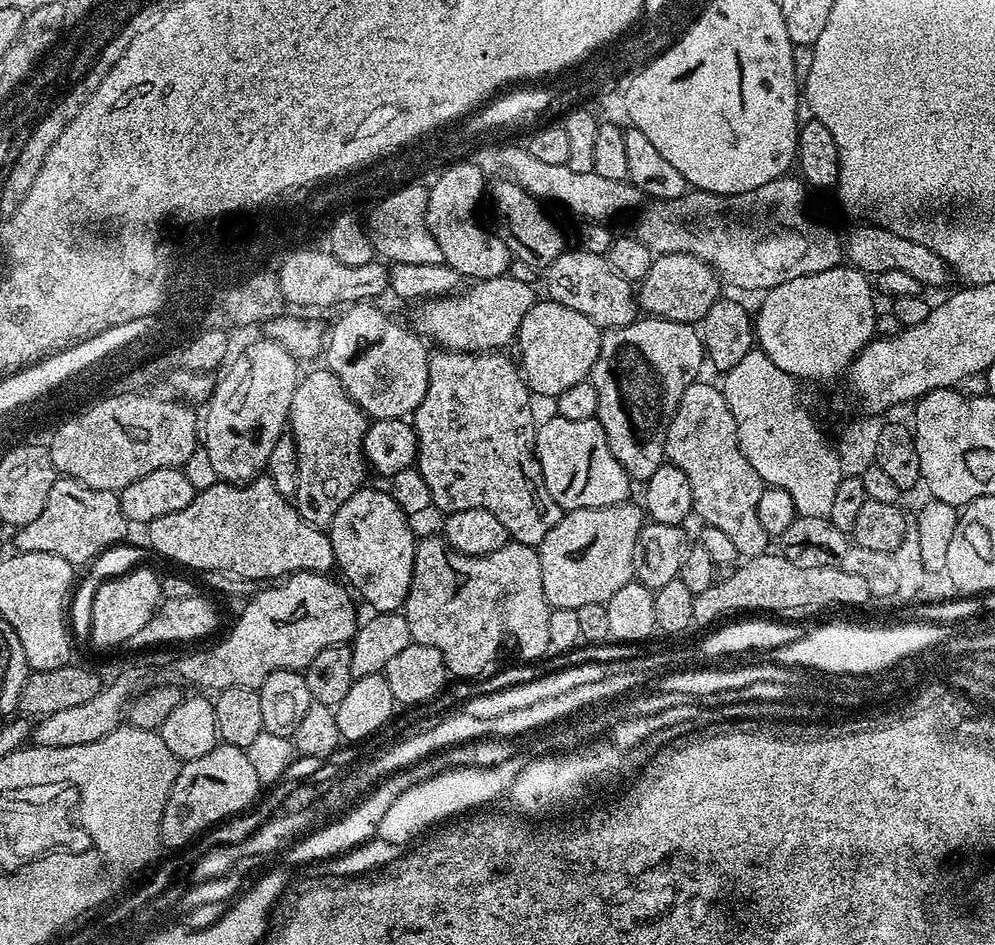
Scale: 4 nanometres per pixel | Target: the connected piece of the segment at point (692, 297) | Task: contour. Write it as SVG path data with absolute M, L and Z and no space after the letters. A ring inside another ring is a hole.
M675 252L674 254L666 254L665 256L657 255L653 259L650 270L646 274L646 278L640 281L638 285L638 304L641 309L644 308L649 317L659 318L662 320L673 320L674 322L682 322L683 324L696 324L706 314L706 310L710 310L710 306L714 306L716 300L721 299L722 281L717 276L714 269L706 262L702 262L698 258L694 258L690 254L682 254Z

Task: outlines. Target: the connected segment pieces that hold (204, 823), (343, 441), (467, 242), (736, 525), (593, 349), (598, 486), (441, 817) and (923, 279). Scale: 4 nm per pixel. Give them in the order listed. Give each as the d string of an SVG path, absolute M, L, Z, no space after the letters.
M217 743L210 754L185 760L179 765L172 789L164 802L160 823L160 842L165 849L183 849L191 845L205 830L249 807L261 795L262 785L247 751L233 744Z
M312 372L297 383L294 398L290 398L287 427L296 444L294 503L307 524L327 529L342 502L365 487L364 435L369 423L369 417L348 397L332 372Z
M451 163L445 168L445 172L430 184L428 191L428 229L438 242L445 263L461 278L472 282L493 280L505 275L514 259L509 245L503 239L500 241L494 233L487 232L476 221L476 207L480 199L486 196L485 169L476 165L454 166Z
M697 382L686 386L676 407L676 413L672 416L670 426L666 430L664 454L667 463L678 466L678 470L682 470L686 478L690 478L690 494L694 494L692 511L697 517L701 516L704 524L723 530L730 538L730 542L738 546L741 557L762 556L769 551L770 538L766 530L762 530L762 522L758 522L758 498L762 498L766 485L763 478L742 454L734 416L721 389L715 383L712 385Z
M547 298L537 299L522 318L518 333L518 364L522 369L524 383L537 397L555 398L570 390L570 386L589 379L598 358L601 335L601 328L590 322L586 314L578 314L578 310L570 310L570 306L562 306Z
M549 416L549 420L536 429L536 457L550 498L554 498L564 512L625 503L629 499L630 477L618 458L614 458L600 421L593 418L570 422L570 418Z
M478 766L452 768L435 774L402 792L390 804L377 826L375 835L382 841L392 842L396 846L409 845L412 838L417 839L434 825L455 817L456 798L470 798L470 788L488 788L488 782L494 782L494 772L480 772Z
M860 222L848 232L848 237L842 240L842 256L851 267L857 268L865 274L875 274L882 270L902 270L910 274L910 278L918 278L918 282L925 288L940 288L950 280L950 269L944 260L934 254L926 246L918 242L910 242L910 238L902 238L890 230L880 228L871 222Z

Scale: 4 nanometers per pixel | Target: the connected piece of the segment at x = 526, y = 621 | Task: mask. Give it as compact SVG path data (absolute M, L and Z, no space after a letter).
M439 535L436 536L428 536L425 540L423 537L417 543L410 590L402 609L406 622L409 623L413 641L422 646L434 646L434 650L438 650L442 654L444 665L448 668L449 673L453 677L465 680L475 680L481 676L492 676L511 661L508 660L511 656L517 656L515 659L520 662L539 661L549 651L549 623L550 614L552 613L552 608L548 603L546 594L542 590L542 566L540 565L539 551L530 544L509 542L506 546L502 546L502 550L494 550L494 554L490 554L489 556L467 556L461 552L452 551L448 546L447 540L441 538Z

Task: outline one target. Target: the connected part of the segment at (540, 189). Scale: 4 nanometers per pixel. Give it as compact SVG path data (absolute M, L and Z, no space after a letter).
M523 147L520 152L511 148L510 151L504 152L502 161L502 172L507 179L522 186L537 200L541 202L553 200L554 203L569 208L574 215L580 216L579 218L584 220L608 222L611 221L611 216L620 216L623 212L628 211L631 213L633 210L639 209L642 204L642 194L627 180L602 178L594 171L578 174L575 170L570 170L568 163L554 166L541 162L539 158L534 158L534 154L528 152L527 147Z

